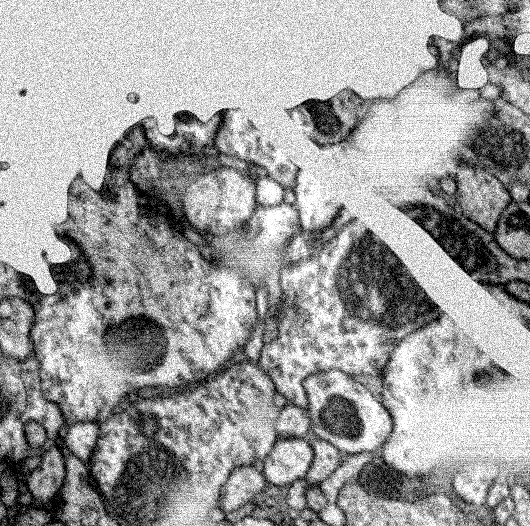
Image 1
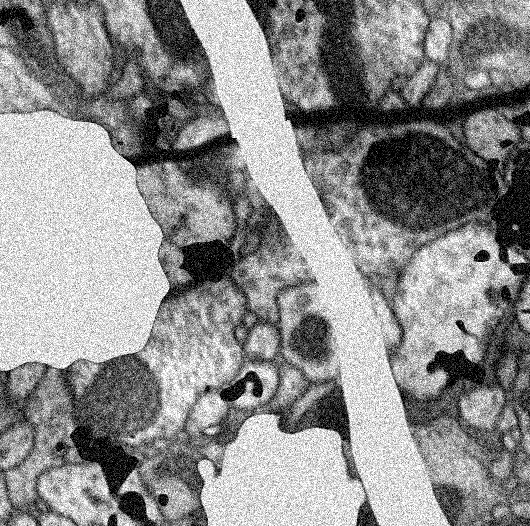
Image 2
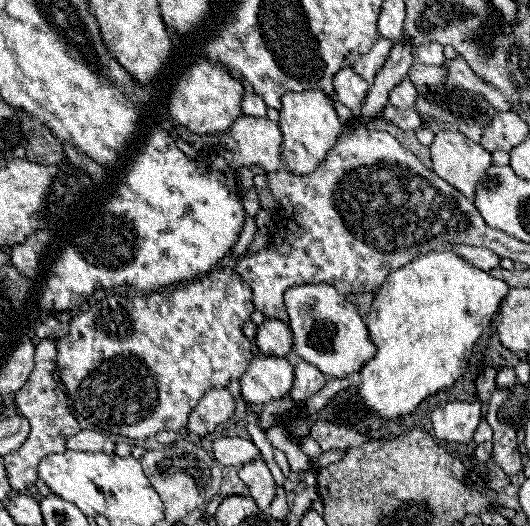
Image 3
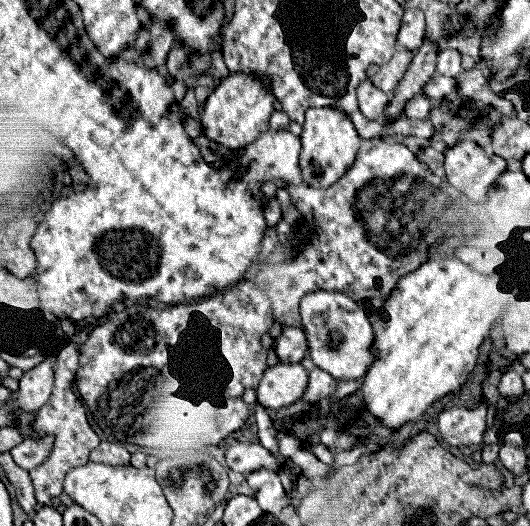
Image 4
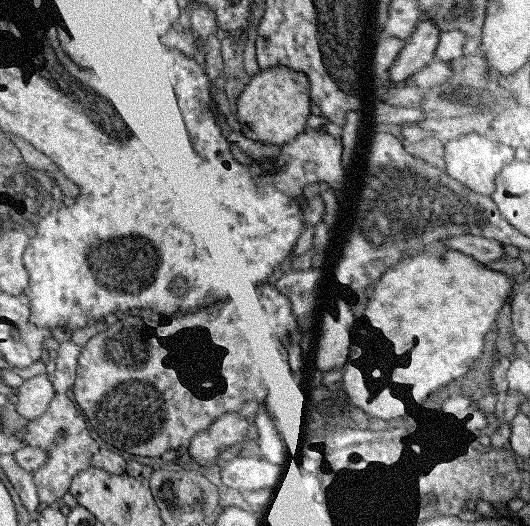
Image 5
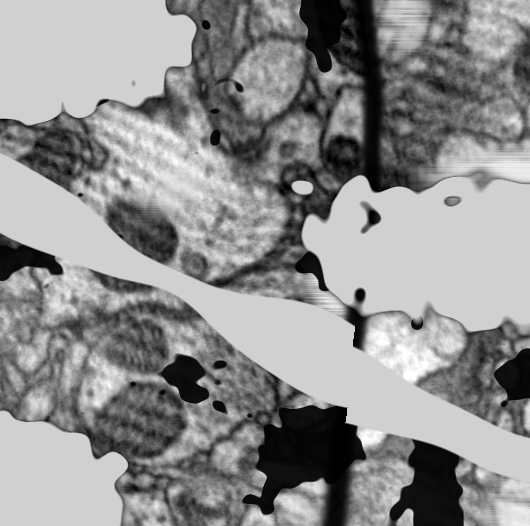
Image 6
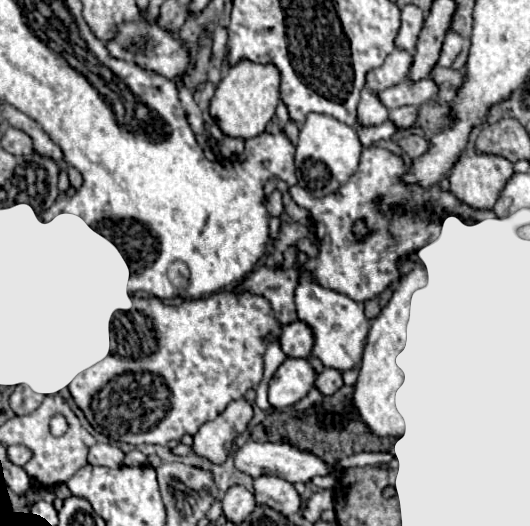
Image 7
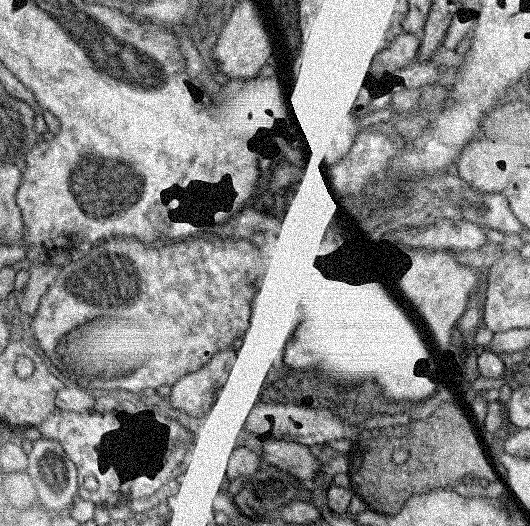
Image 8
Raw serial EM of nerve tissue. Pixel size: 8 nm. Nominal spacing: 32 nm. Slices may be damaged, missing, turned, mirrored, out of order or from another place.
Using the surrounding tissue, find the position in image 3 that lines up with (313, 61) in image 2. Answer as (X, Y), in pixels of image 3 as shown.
(253, 33)

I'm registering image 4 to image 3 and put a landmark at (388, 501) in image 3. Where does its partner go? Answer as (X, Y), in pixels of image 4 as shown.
(395, 505)

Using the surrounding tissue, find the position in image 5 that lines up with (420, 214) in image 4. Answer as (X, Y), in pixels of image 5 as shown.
(413, 201)

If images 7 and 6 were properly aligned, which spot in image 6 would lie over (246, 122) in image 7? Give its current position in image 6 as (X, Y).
(268, 100)

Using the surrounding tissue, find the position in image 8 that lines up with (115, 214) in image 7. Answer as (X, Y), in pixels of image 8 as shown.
(98, 157)

